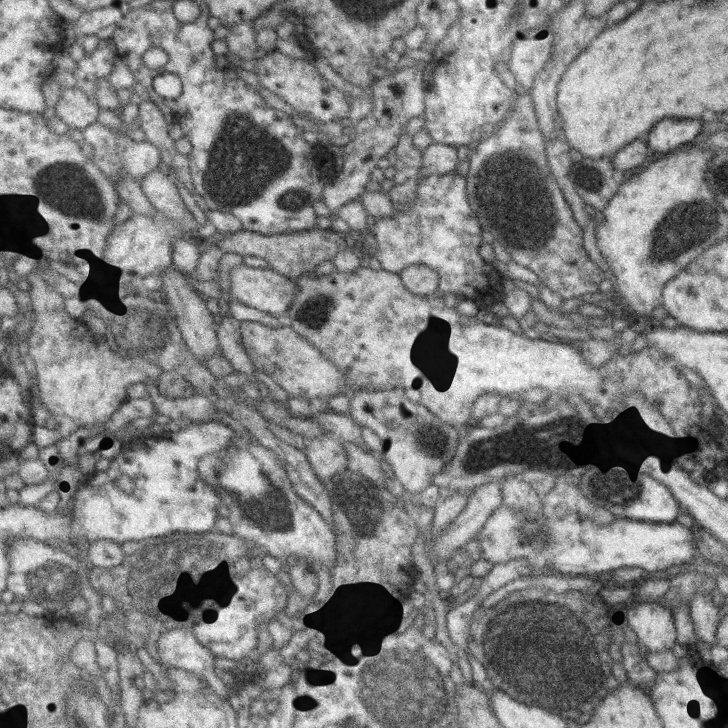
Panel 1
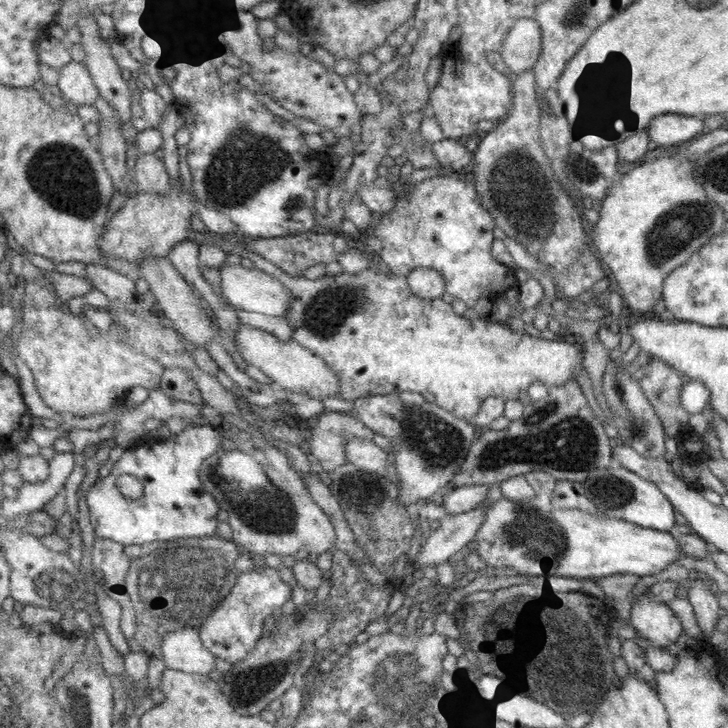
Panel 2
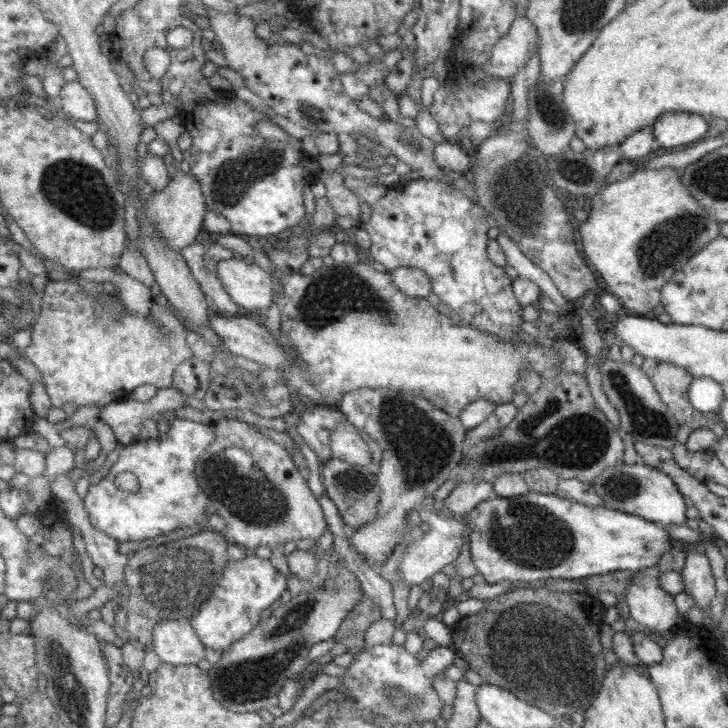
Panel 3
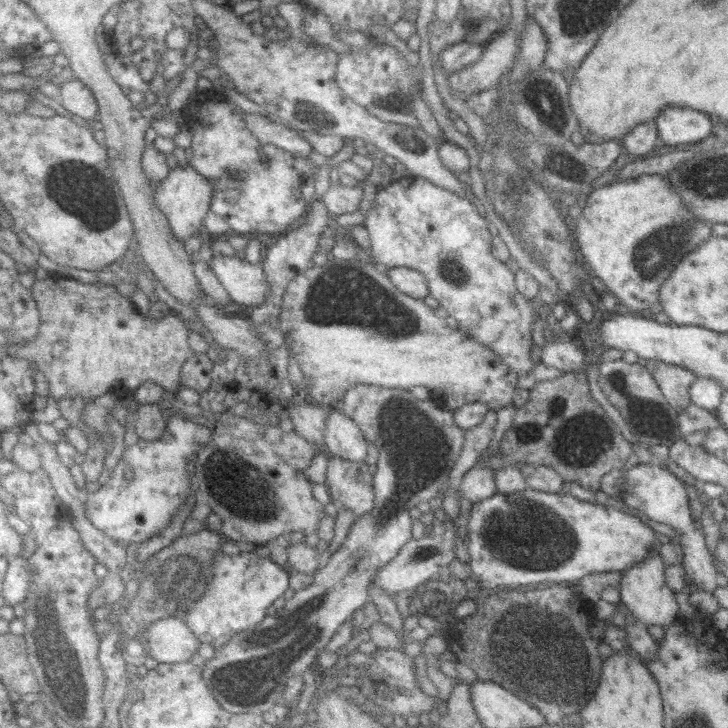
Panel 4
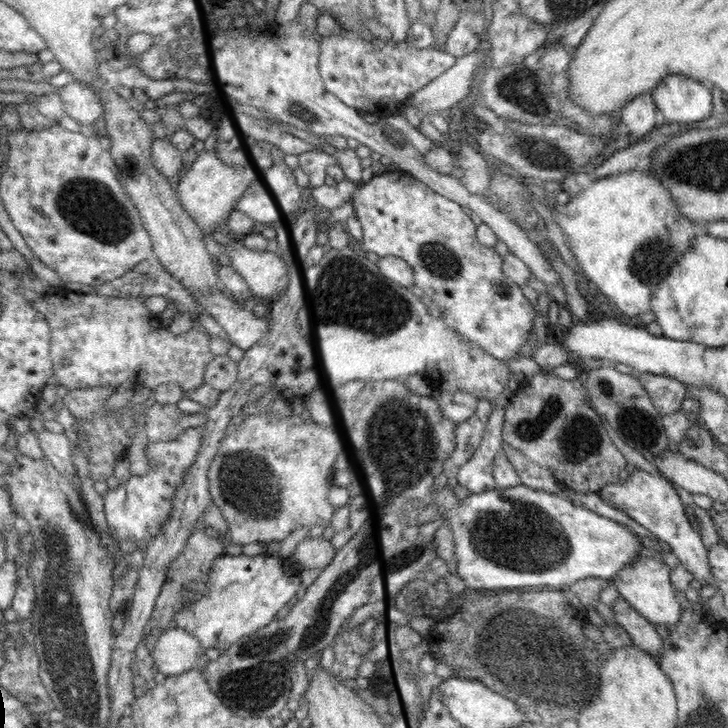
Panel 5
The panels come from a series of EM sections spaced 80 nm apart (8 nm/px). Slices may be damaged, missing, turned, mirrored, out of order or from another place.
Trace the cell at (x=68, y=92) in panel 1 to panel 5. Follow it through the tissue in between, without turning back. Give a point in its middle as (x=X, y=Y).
(x=82, y=104)

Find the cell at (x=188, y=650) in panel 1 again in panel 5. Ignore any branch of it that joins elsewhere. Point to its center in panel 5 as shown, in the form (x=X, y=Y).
(x=176, y=652)

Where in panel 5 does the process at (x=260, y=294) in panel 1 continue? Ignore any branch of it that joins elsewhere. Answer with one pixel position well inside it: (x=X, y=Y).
(x=267, y=275)

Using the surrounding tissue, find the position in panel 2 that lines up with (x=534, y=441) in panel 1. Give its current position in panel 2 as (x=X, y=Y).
(x=537, y=442)

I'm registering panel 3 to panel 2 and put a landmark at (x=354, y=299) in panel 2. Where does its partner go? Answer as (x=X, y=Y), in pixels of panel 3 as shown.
(x=345, y=295)

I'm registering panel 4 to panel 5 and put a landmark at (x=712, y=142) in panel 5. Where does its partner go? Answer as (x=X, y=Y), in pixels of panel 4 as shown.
(x=712, y=159)

